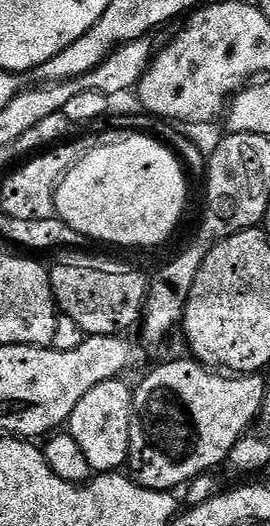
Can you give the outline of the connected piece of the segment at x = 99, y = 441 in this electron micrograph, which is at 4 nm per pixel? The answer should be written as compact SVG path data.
M117 378L94 386L94 390L86 393L78 402L78 406L74 406L74 410L66 421L67 435L74 438L74 442L78 444L78 450L82 450L82 454L86 456L86 462L96 474L115 473L123 469L120 467L123 466L125 460L128 460L128 413L132 410L133 389L127 388L122 381L123 379Z

